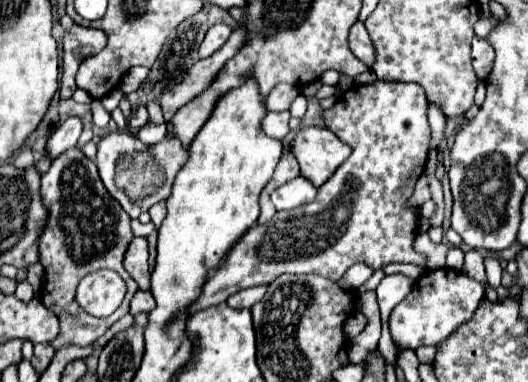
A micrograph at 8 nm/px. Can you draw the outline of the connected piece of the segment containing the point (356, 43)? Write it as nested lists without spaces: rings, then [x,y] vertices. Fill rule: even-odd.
[[[355,21],[351,31],[349,31],[349,49],[357,55],[357,59],[361,59],[365,65],[373,63],[373,43],[369,43],[369,35],[367,29],[363,25],[363,21]]]

